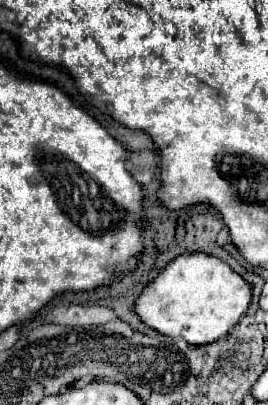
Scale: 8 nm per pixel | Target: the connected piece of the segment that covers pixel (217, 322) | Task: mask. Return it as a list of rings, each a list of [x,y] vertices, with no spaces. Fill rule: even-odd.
[[[202,252],[178,256],[136,300],[140,320],[164,336],[182,336],[188,344],[210,344],[230,334],[230,330],[248,312],[252,302],[250,284],[236,274],[224,260]]]

